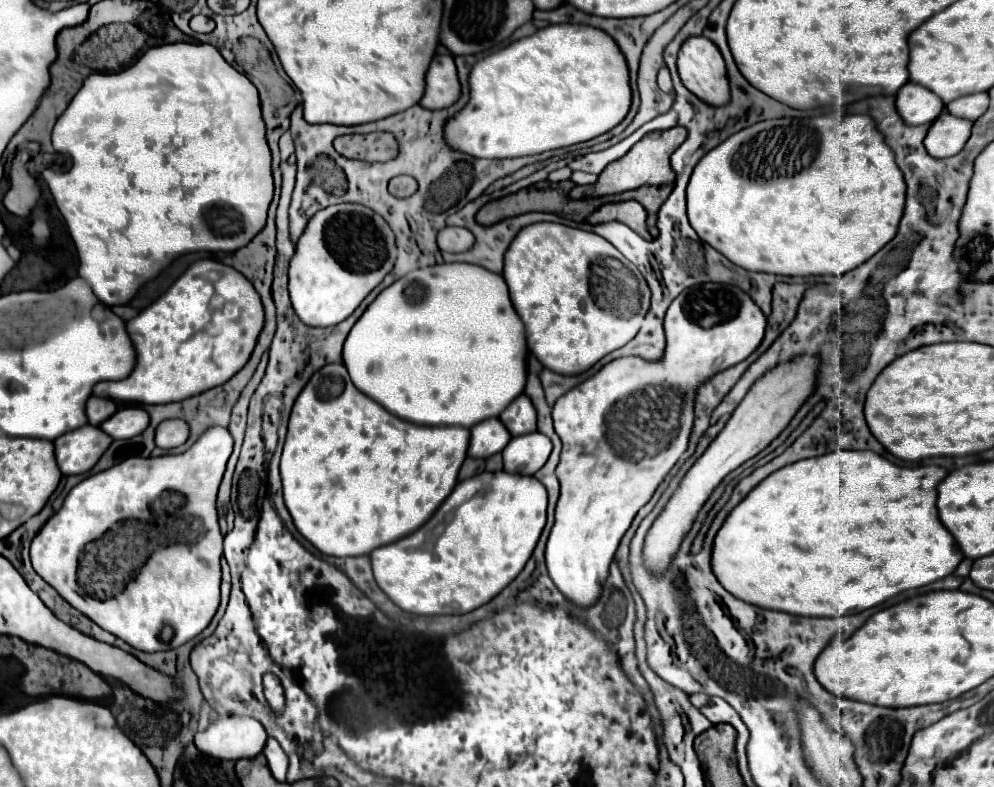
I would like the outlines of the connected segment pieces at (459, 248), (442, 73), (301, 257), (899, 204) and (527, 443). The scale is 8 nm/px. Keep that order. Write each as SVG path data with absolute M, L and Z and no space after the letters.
M445 226L437 234L437 246L443 252L465 252L473 246L475 238L467 228L457 228L457 226Z
M435 56L427 72L427 88L421 106L427 110L441 110L453 106L461 96L457 68L451 56Z
M333 204L319 210L307 224L303 236L295 244L295 254L289 262L289 294L297 316L309 326L335 326L343 322L361 300L391 272L397 258L395 234L391 226L371 208L363 204Z
M825 114L815 118L777 118L777 120L763 120L729 136L723 144L707 152L703 160L695 166L689 186L687 186L687 216L697 232L697 236L713 246L717 252L727 256L733 264L753 270L753 272L767 272L779 276L823 276L835 274L843 276L853 268L867 262L875 252L879 252L895 234L905 206L905 182L899 166L895 164L895 154L887 148L883 134L875 128L871 116L865 114Z
M541 432L513 438L503 450L503 470L513 474L535 474L551 454L551 440Z

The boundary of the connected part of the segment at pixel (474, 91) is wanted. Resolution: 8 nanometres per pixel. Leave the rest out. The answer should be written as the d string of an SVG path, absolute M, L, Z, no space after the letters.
M553 24L479 60L469 74L469 104L447 122L447 142L477 158L517 158L585 142L615 128L631 108L629 68L607 32L583 24Z

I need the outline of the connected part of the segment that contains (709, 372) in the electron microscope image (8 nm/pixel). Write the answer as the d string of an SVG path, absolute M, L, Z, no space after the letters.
M699 284L691 286L671 302L665 314L665 352L663 360L649 362L639 356L625 356L605 364L595 376L587 378L553 406L555 432L563 442L561 460L555 470L561 482L561 496L555 508L555 524L547 540L547 570L555 586L577 606L591 606L601 594L609 564L617 546L643 504L651 500L657 486L677 464L689 446L693 428L695 396L701 384L729 366L745 360L763 340L765 316L759 306L737 286Z

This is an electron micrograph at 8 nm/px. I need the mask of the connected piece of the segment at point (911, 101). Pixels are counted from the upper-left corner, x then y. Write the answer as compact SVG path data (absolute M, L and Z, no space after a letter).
M907 82L897 92L895 106L897 106L897 112L903 118L903 122L911 124L911 126L929 124L943 110L943 102L939 100L939 96L935 96L931 90L919 86L915 82Z

